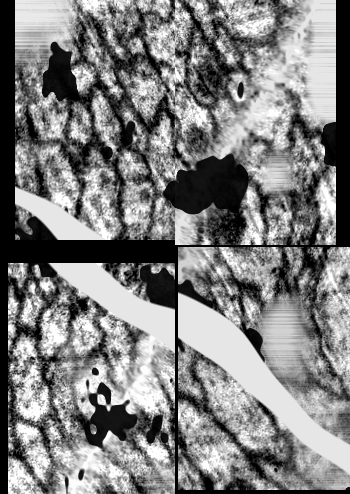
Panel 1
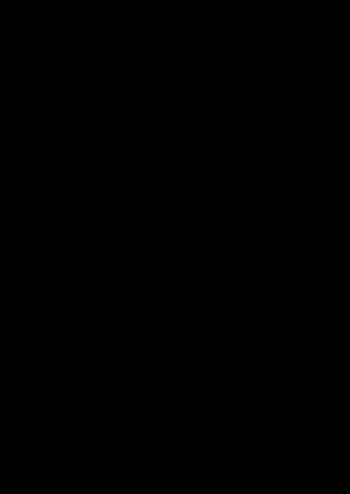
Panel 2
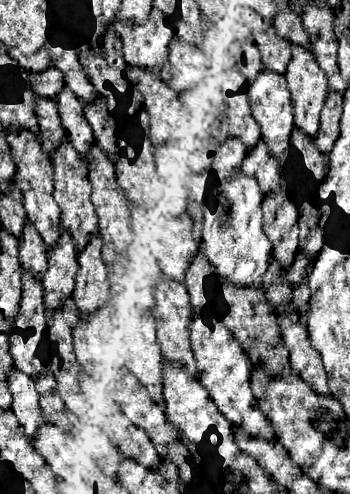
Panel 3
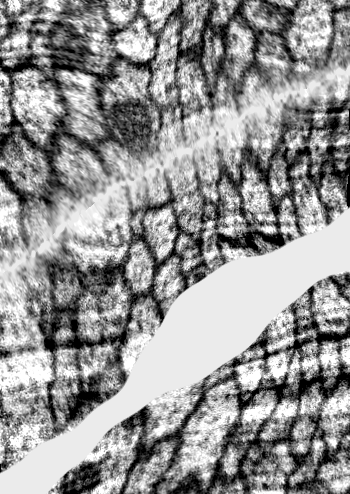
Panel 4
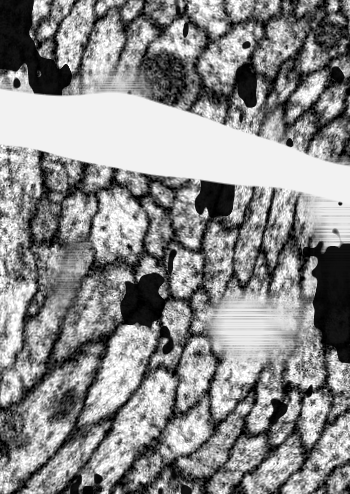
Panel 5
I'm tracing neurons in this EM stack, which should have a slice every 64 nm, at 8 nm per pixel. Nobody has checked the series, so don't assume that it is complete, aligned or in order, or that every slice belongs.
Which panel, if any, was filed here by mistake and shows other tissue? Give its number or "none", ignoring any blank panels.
none

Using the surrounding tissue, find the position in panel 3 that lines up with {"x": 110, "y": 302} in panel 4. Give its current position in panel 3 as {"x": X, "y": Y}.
{"x": 233, "y": 289}

